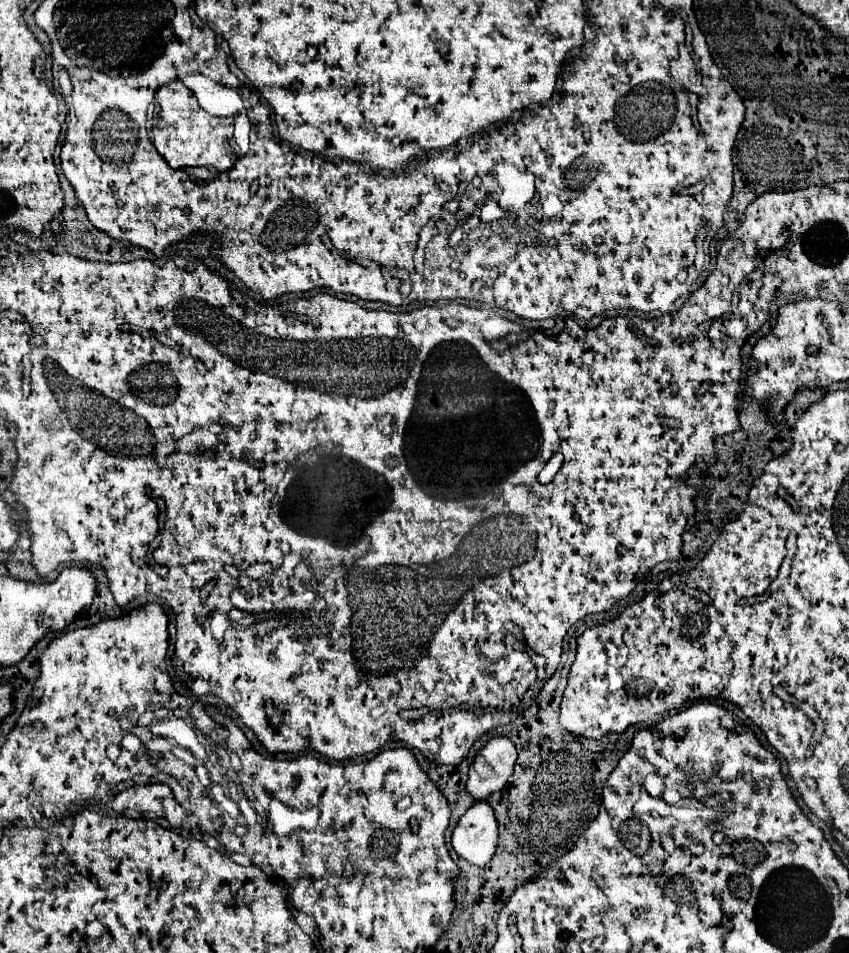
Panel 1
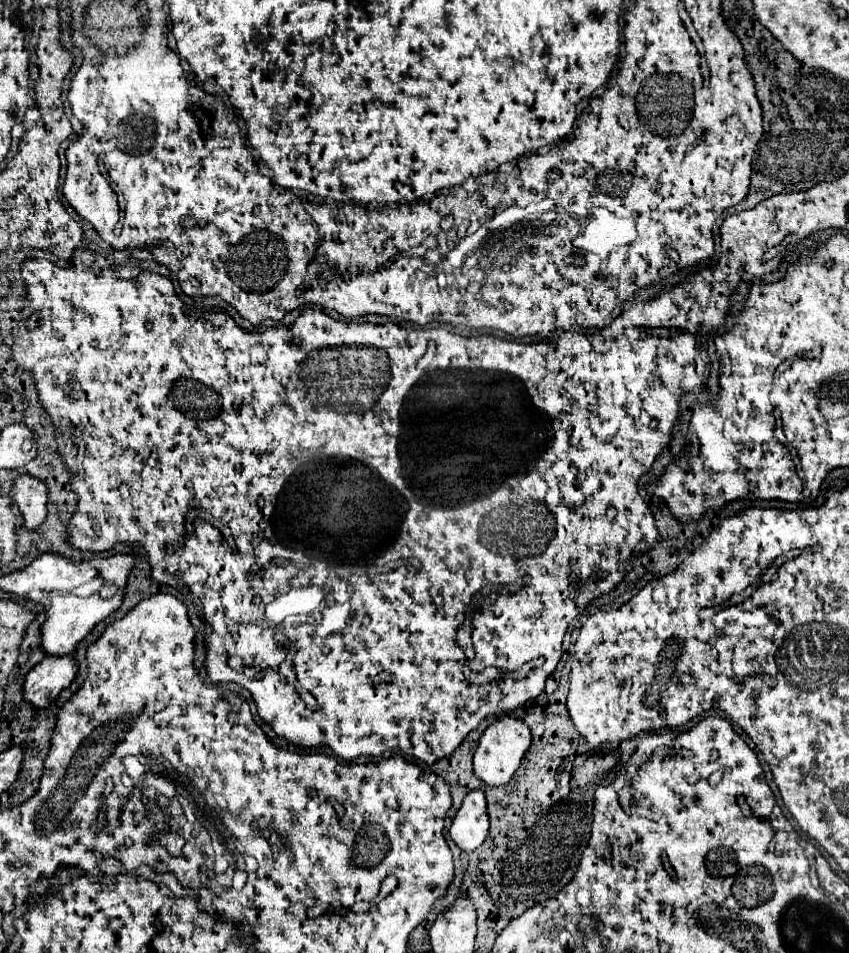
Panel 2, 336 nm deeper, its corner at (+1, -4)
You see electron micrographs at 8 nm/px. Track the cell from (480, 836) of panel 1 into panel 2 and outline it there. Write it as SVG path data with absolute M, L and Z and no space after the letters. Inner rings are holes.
M473 789L463 799L461 809L453 817L449 835L459 849L471 853L487 839L487 833L489 833L489 815L485 795L481 789Z

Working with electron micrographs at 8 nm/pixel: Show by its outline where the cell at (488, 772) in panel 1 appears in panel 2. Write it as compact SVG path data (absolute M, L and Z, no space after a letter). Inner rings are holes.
M501 717L499 721L491 723L479 743L477 743L477 749L475 749L475 755L473 755L473 769L475 769L475 775L485 781L485 785L507 785L515 771L519 769L519 763L523 759L523 755L527 753L531 745L531 729L521 721L521 719L515 719L515 717Z

